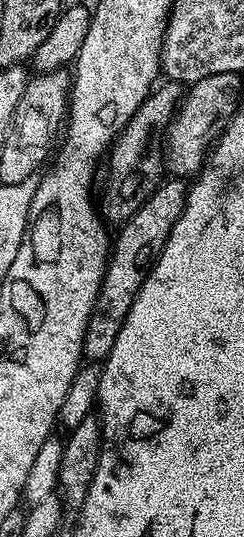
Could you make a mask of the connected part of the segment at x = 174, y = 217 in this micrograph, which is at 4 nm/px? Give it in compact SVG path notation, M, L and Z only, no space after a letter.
M166 178L162 184L150 195L148 202L132 214L126 223L117 229L112 240L110 259L106 261L106 273L100 286L98 304L92 310L90 321L86 327L86 340L82 343L82 354L87 361L102 362L112 350L116 342L116 334L120 334L120 326L132 310L132 302L140 290L140 286L146 281L151 267L163 246L168 242L168 234L172 234L172 226L180 218L180 214L186 205L186 193L188 184L182 178Z

